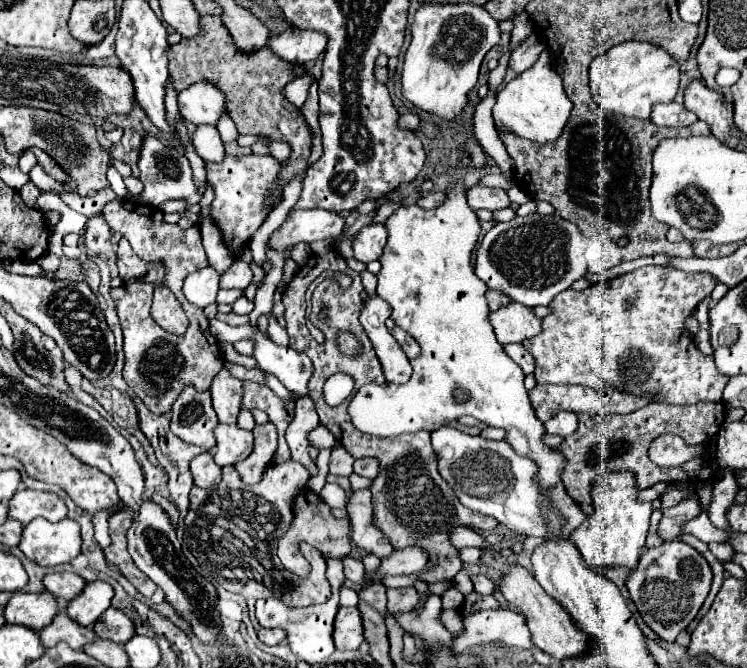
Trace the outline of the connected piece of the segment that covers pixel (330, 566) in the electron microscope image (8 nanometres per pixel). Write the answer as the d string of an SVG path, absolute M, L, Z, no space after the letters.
M333 558L327 560L327 580L329 580L329 584L331 584L333 590L341 588L341 584L345 582L341 560L333 560Z

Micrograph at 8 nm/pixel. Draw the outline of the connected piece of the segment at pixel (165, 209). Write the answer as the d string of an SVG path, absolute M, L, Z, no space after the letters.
M169 200L162 203L159 206L159 209L163 213L183 213L185 211L190 211L192 213L199 214L201 211L199 204L195 204L195 206L187 206L186 202L183 202L183 200Z

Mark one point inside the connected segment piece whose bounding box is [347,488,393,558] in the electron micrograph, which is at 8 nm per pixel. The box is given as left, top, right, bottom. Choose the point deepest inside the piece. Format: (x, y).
(363, 533)

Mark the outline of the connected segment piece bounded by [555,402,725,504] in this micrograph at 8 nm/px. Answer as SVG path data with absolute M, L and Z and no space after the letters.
M699 402L691 406L671 406L671 404L647 404L647 408L639 408L631 414L607 414L607 416L591 416L579 414L579 426L573 434L565 436L565 442L557 446L567 460L563 470L563 486L567 494L577 504L591 504L591 480L599 474L599 470L611 468L627 468L637 476L637 488L651 488L655 482L711 482L715 478L709 460L697 458L681 468L661 468L647 458L647 448L653 438L661 434L677 434L687 444L709 444L711 438L717 436L721 422L725 418L723 402Z

